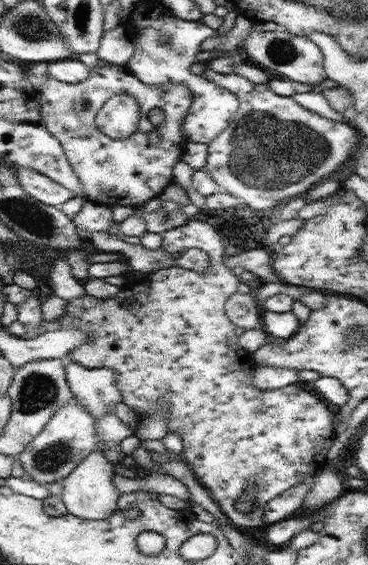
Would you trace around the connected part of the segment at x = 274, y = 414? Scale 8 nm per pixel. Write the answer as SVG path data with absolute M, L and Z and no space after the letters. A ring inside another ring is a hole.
M189 220L187 224L163 232L161 248L169 252L175 260L191 248L203 250L211 266L197 274L181 266L161 268L147 274L139 282L123 284L123 290L113 298L85 296L79 300L69 300L69 314L55 322L45 320L43 332L55 330L85 330L89 342L69 354L69 360L79 362L91 370L113 368L117 372L117 388L121 392L121 402L127 404L141 418L151 418L159 414L159 404L169 404L169 424L167 434L179 434L183 440L181 460L193 472L193 476L205 486L209 498L217 502L225 520L231 520L237 528L257 528L263 526L265 504L281 496L289 488L297 486L311 472L325 468L325 456L337 438L331 428L331 410L319 394L309 394L297 384L285 388L259 390L253 386L255 362L247 354L239 338L235 336L235 324L225 314L225 254L217 232L205 220ZM245 488L253 490L255 506L251 512L243 514L235 510L235 502Z

